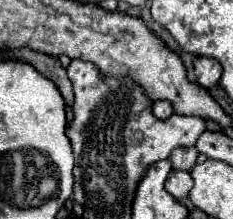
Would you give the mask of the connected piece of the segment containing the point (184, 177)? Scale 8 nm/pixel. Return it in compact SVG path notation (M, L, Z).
M172 170L166 178L166 190L176 198L188 198L188 192L190 192L190 186L192 186L192 178L188 172L180 172L180 170Z

